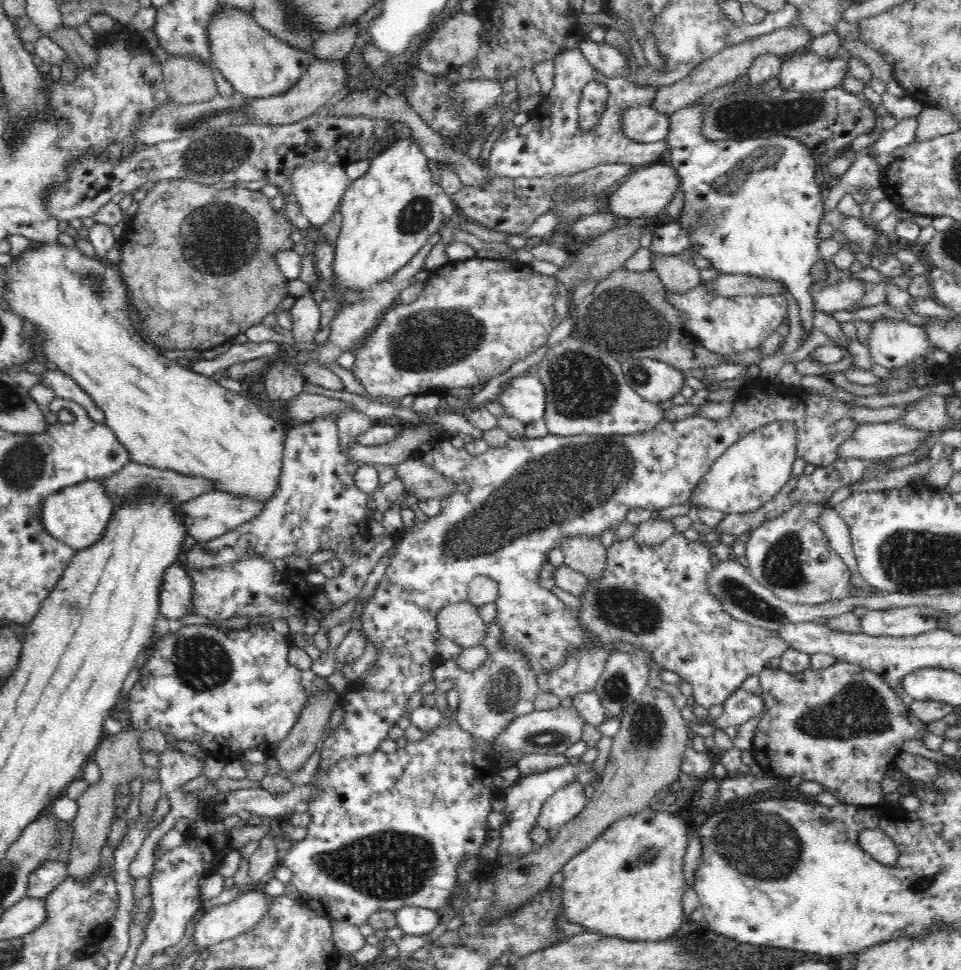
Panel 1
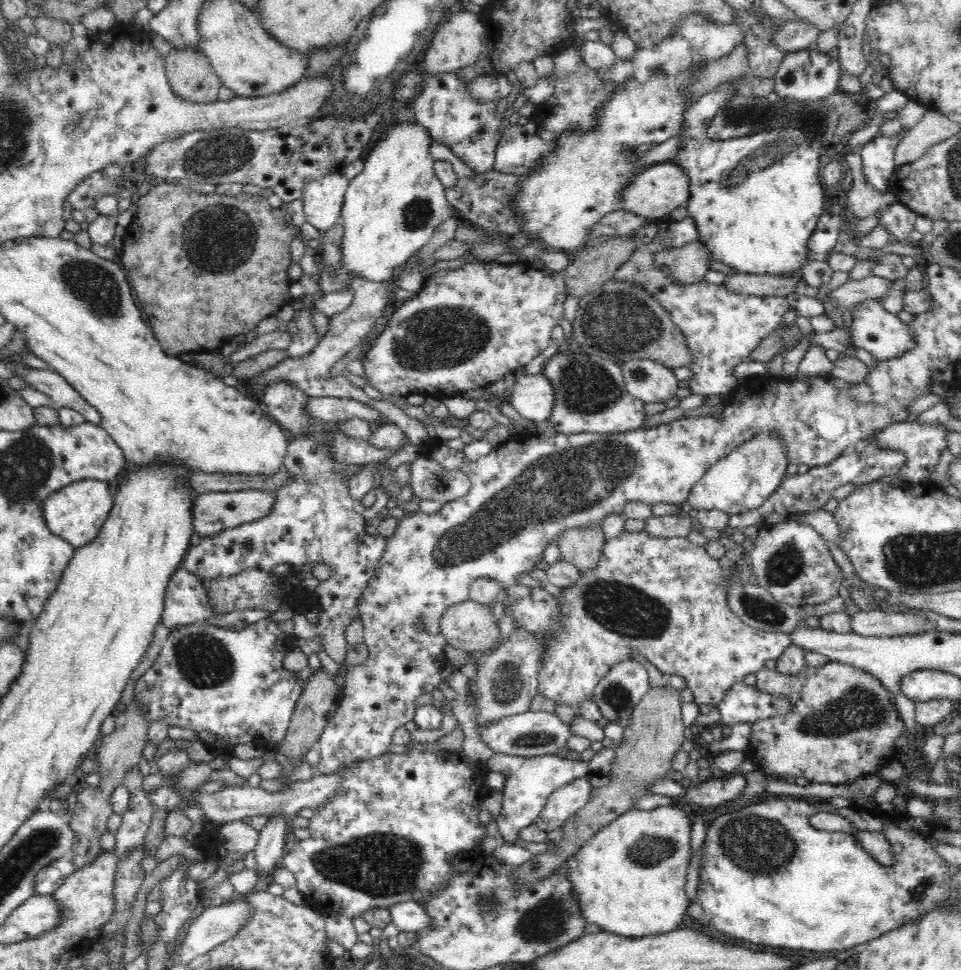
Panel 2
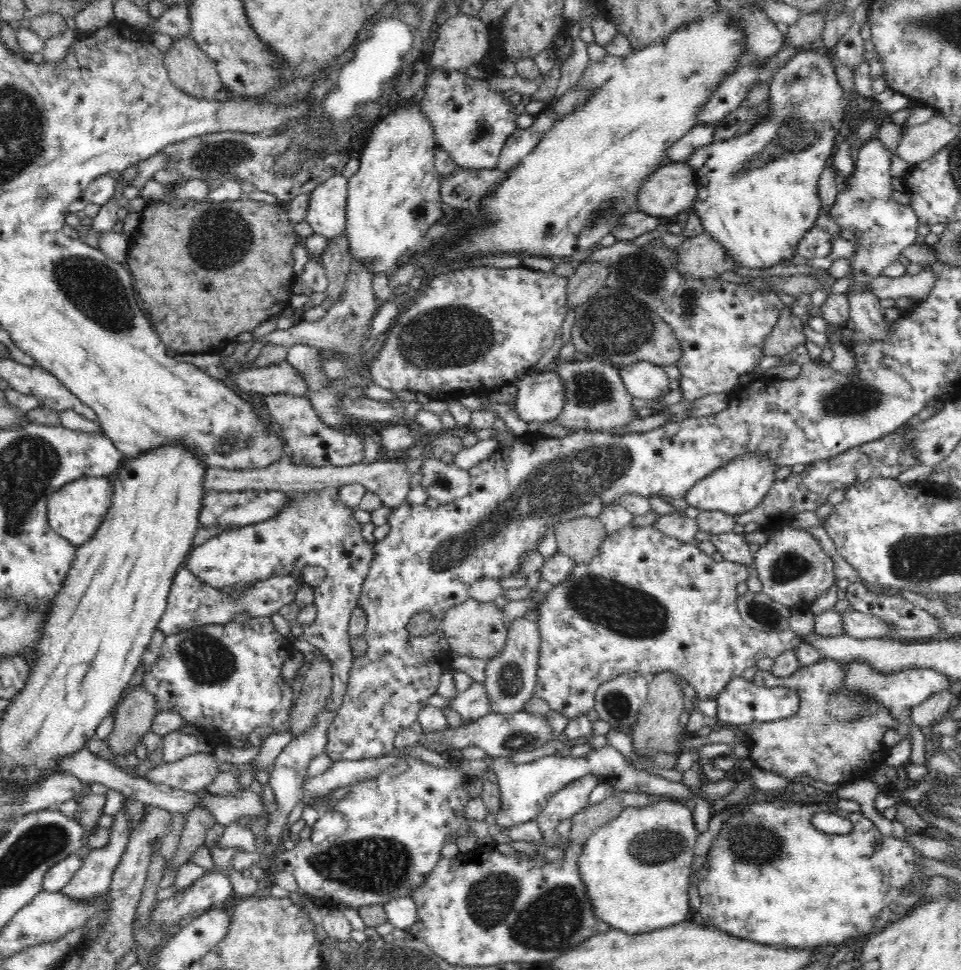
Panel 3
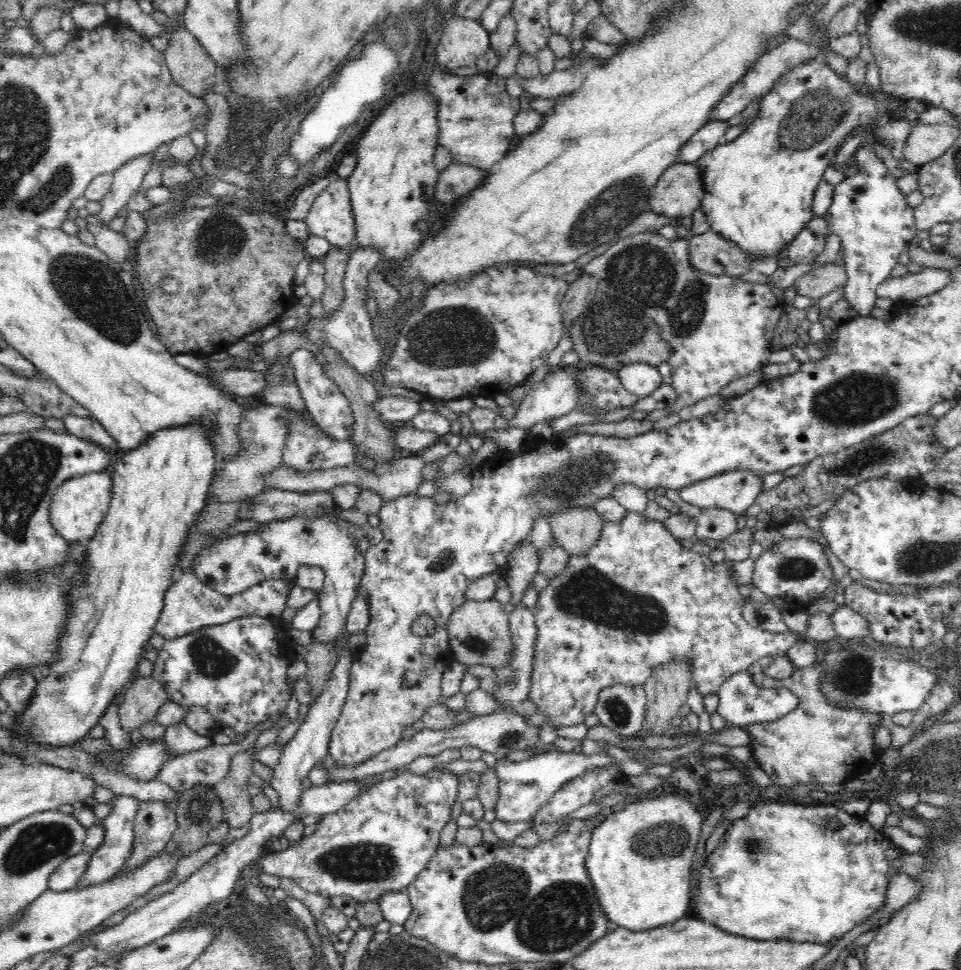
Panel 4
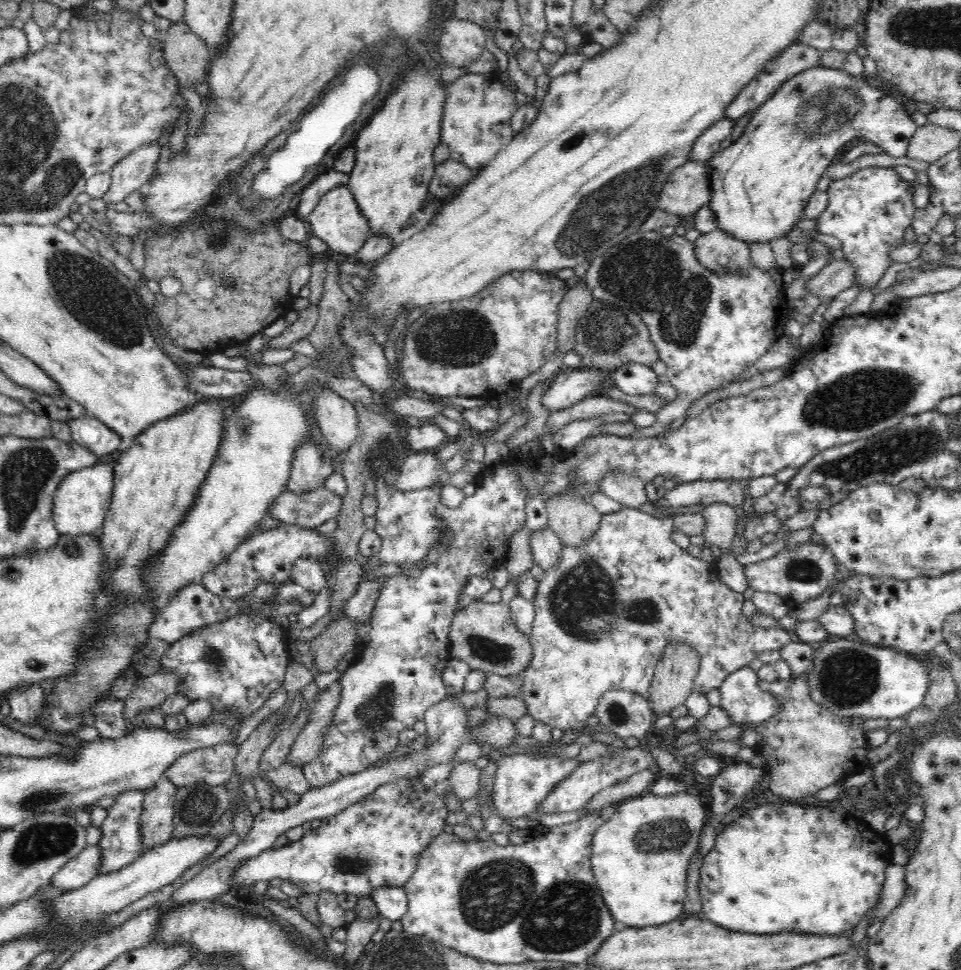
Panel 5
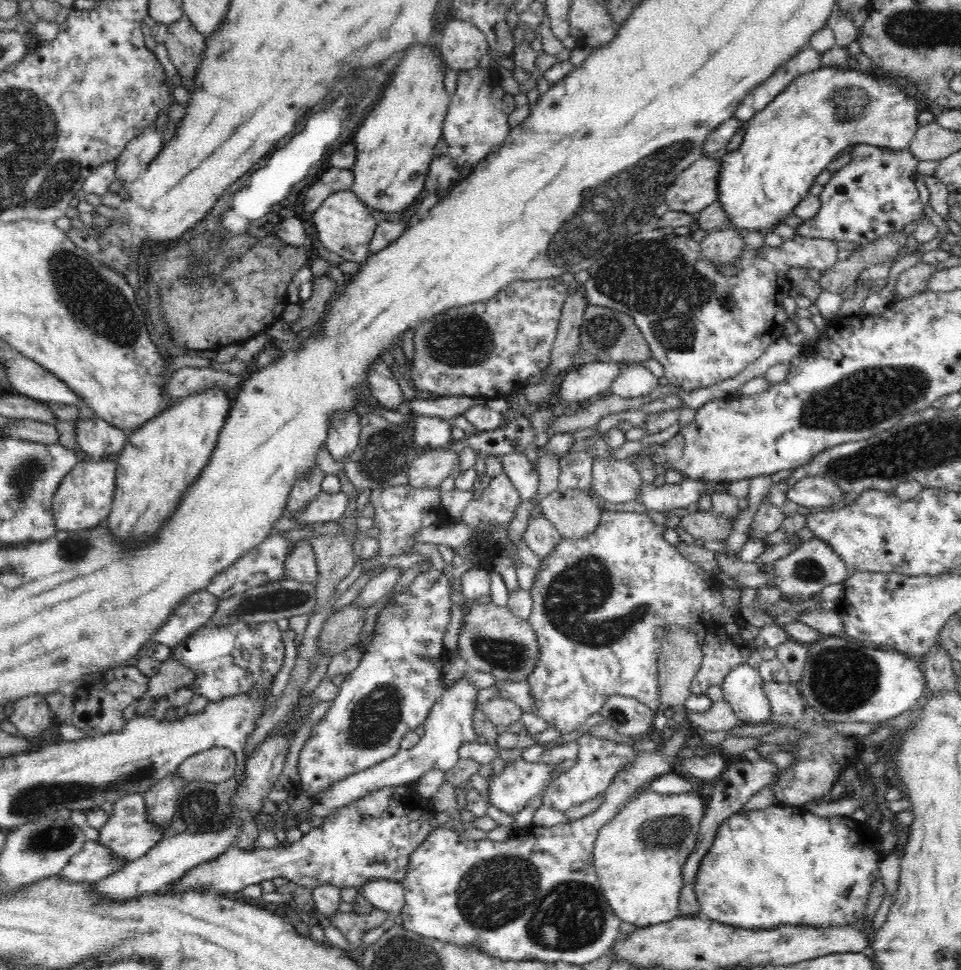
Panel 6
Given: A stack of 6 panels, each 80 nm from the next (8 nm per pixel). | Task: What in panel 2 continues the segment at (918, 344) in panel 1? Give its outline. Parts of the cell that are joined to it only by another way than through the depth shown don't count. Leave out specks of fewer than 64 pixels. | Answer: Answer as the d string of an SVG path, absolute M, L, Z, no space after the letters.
M866 299L854 305L851 319L851 342L854 346L864 348L878 360L888 360L900 356L915 345L909 325L888 312L880 300Z

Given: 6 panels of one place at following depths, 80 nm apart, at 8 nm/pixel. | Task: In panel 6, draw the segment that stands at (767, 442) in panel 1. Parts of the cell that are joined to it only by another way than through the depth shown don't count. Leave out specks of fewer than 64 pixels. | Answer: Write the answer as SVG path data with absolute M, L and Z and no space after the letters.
M686 479L680 484L664 484L658 488L658 483L642 483L638 504L643 504L648 511L666 513L679 508L687 508L692 503L698 502L702 495L729 494L726 481L709 486L707 481Z

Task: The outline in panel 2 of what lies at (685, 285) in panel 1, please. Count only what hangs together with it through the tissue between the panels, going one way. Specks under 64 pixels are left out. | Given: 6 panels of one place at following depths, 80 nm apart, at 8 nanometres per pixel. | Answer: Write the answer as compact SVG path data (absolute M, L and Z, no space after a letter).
M696 239L677 249L666 248L656 252L654 265L664 269L666 275L678 283L694 284L704 280L710 270L710 260L713 258L708 245Z

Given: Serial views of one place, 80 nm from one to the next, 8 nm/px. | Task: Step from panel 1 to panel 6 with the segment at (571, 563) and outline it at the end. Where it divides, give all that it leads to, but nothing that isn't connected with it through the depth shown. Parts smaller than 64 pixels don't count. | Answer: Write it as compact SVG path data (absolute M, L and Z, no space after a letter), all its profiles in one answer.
M559 487L540 503L542 514L562 538L577 539L591 533L600 522L602 511L582 490Z

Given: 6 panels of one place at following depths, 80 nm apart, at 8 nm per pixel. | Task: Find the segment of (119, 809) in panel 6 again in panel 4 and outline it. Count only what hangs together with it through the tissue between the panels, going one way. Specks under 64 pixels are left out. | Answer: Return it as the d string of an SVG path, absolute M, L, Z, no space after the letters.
M120 795L116 796L112 802L110 814L103 820L105 828L104 842L93 852L90 862L86 868L86 874L82 876L80 884L76 889L98 884L99 882L108 880L110 877L116 876L120 872L120 868L130 860L132 856L132 848L134 848L134 818L139 808L139 800L134 796Z

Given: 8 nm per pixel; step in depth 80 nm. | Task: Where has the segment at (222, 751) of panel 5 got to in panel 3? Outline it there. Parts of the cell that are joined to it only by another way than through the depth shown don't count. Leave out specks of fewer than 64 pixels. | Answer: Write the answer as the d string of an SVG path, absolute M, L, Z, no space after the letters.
M197 752L150 769L146 779L186 792L202 792L219 773L213 752Z

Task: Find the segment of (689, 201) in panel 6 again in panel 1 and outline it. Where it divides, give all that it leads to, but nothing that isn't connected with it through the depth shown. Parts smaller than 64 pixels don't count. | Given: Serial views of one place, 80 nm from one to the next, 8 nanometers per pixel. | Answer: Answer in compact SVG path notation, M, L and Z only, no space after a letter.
M659 163L644 166L634 170L626 179L611 189L608 196L608 211L614 215L631 221L651 220L666 210L666 206L676 198L681 191L680 177L674 167Z

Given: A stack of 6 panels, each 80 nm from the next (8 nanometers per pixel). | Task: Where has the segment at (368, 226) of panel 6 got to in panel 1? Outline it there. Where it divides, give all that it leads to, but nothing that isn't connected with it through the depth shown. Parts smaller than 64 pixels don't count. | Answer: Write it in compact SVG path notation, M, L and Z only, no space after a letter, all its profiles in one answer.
M310 160L300 164L292 172L292 196L300 203L302 214L314 228L325 226L333 218L332 214L341 206L349 182L344 164L327 164L323 160Z

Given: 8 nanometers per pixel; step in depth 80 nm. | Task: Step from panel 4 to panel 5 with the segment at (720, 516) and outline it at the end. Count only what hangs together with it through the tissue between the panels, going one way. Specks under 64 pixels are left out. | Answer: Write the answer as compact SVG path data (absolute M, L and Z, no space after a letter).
M712 504L703 510L702 515L706 524L704 524L700 541L716 544L723 551L728 551L728 548L732 549L738 524L736 508L728 504Z

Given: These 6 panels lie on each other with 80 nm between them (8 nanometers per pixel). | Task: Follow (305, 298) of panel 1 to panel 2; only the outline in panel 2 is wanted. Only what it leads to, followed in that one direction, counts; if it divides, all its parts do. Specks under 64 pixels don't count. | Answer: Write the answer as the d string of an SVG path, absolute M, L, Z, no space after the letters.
M306 303L300 309L299 317L297 318L298 322L296 323L298 331L296 334L293 334L292 342L286 350L288 357L300 358L300 356L310 354L321 340L310 321L311 308L314 308L314 304Z

